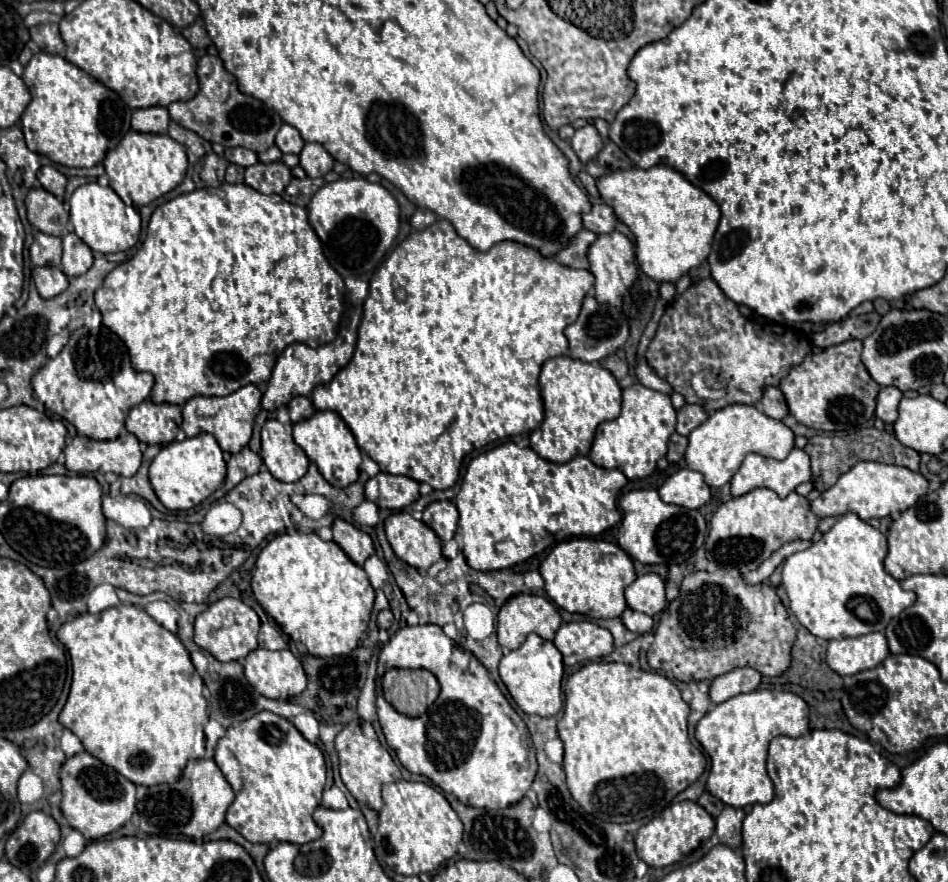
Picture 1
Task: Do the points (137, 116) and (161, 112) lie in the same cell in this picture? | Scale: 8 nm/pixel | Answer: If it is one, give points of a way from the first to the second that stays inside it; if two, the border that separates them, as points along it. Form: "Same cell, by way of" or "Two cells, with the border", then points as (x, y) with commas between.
Same cell, by way of (147, 114)

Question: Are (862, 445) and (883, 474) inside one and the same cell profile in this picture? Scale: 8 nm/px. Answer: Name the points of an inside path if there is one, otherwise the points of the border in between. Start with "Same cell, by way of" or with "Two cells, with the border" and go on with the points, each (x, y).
Two cells, with the border (822, 492), (829, 489), (833, 482), (838, 481), (844, 473), (847, 473), (860, 461), (877, 461), (886, 465), (907, 467), (910, 471), (919, 472)

